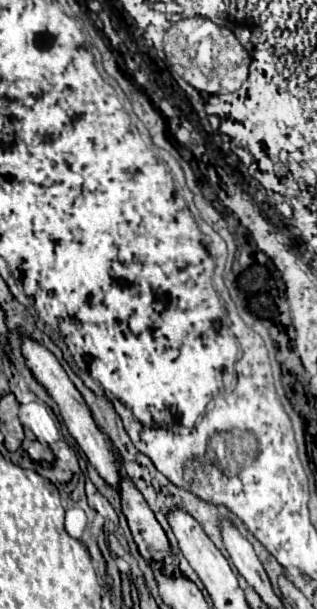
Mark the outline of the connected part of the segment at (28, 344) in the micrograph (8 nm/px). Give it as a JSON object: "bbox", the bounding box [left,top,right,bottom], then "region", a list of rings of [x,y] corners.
{"bbox":[20,334,116,488],"region":[[[20,334],[20,350],[22,350],[22,356],[24,356],[26,366],[28,366],[28,370],[32,372],[32,376],[48,390],[50,398],[58,404],[60,414],[62,414],[62,420],[64,420],[68,432],[70,432],[72,438],[78,442],[78,446],[84,450],[84,454],[88,456],[90,464],[100,472],[100,476],[102,476],[110,486],[116,488],[116,470],[112,470],[112,458],[116,458],[116,454],[112,454],[112,446],[110,446],[108,438],[106,438],[106,436],[100,432],[100,428],[96,426],[96,422],[94,422],[94,418],[92,418],[92,414],[90,414],[90,410],[88,410],[84,398],[82,398],[80,392],[76,390],[76,386],[70,382],[68,374],[64,372],[64,368],[62,368],[60,362],[56,360],[56,356],[54,356],[48,348],[44,348],[42,344],[38,344],[34,338],[30,338],[30,336],[26,336],[26,334]]]}

